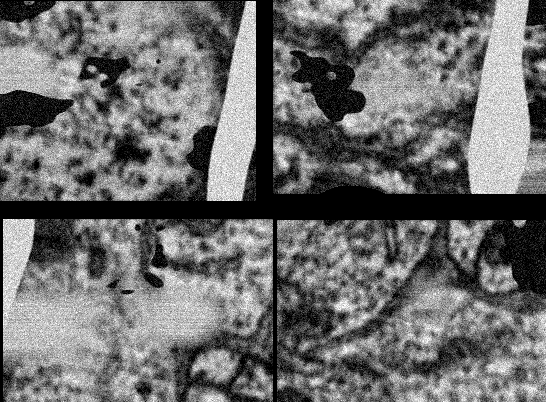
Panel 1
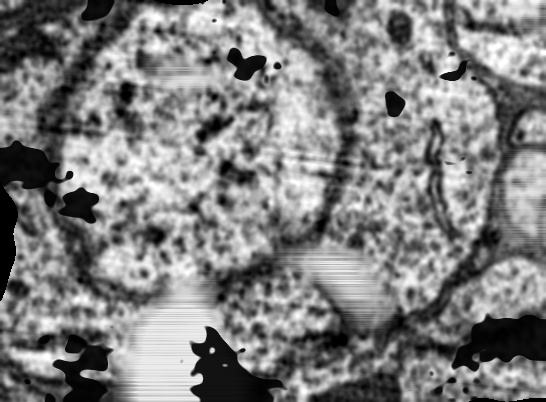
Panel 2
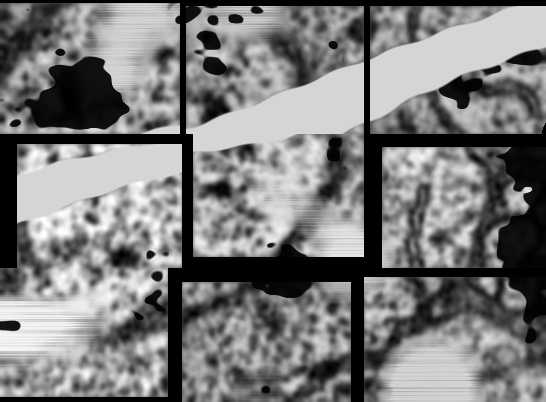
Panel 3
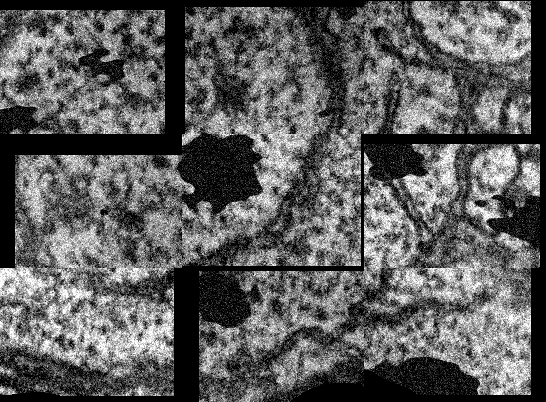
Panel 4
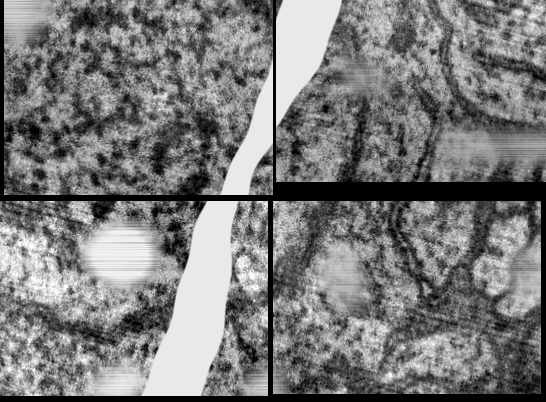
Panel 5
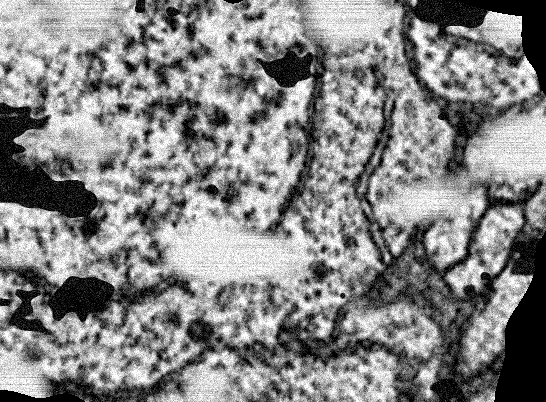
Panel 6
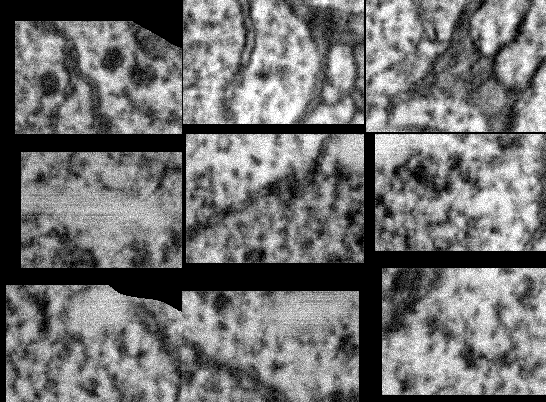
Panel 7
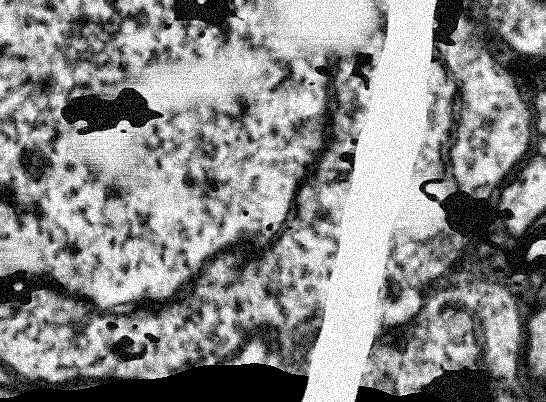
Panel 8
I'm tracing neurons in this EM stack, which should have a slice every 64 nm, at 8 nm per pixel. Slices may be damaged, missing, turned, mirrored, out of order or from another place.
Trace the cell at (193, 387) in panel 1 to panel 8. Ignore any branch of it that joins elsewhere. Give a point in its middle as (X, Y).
(527, 198)

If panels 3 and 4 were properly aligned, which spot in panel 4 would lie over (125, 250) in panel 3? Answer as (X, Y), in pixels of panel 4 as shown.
(130, 210)

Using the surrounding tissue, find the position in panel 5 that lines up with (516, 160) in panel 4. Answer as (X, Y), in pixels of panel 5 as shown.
(528, 226)

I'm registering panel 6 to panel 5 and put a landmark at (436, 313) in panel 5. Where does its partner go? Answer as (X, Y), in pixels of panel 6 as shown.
(392, 280)

